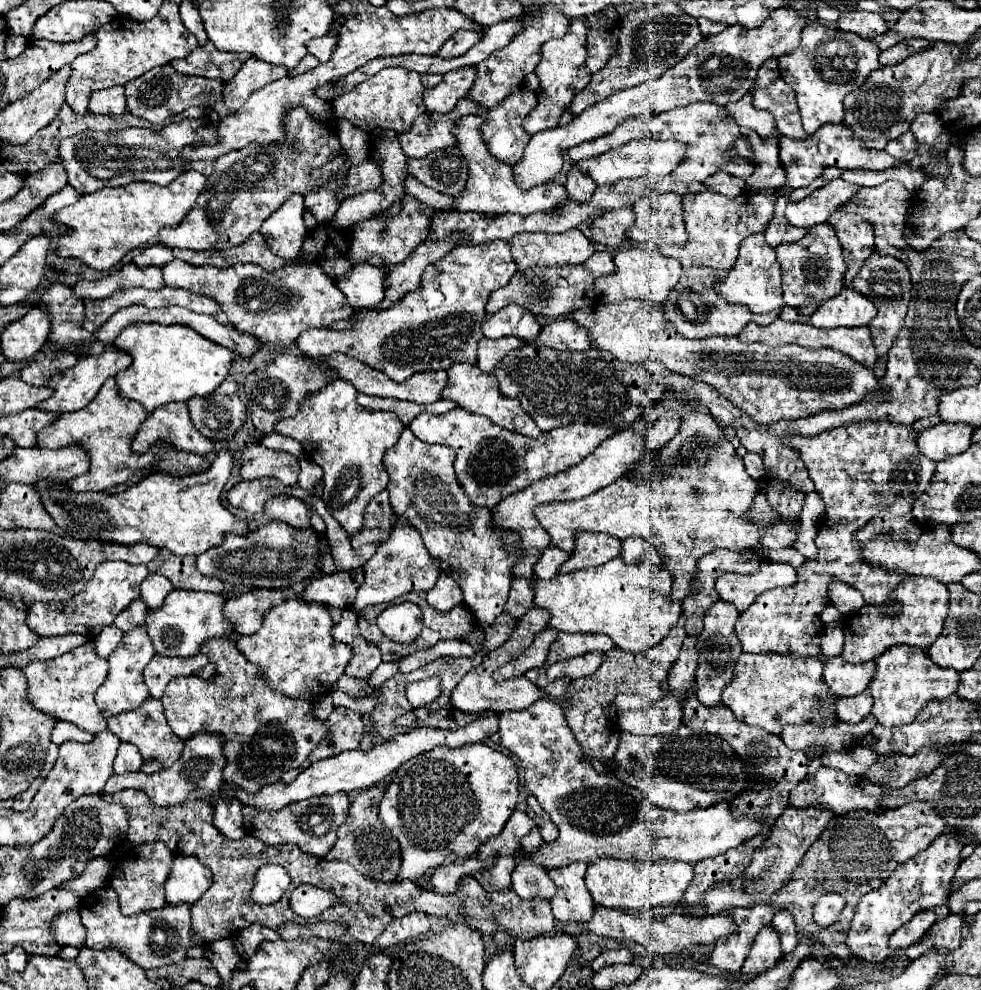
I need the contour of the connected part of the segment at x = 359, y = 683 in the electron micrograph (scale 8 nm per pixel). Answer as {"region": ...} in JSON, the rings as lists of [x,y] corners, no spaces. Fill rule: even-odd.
{"region":[[[346,673],[338,679],[338,687],[342,687],[342,689],[344,689],[344,693],[346,693],[346,695],[350,695],[350,697],[358,697],[358,695],[360,695],[360,691],[362,691],[366,685],[368,685],[368,681],[366,681],[366,679],[348,677]]]}

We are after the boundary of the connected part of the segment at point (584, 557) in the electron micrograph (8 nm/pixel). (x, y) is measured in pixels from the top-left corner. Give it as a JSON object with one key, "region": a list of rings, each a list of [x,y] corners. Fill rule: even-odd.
{"region":[[[576,533],[576,549],[572,559],[562,565],[560,573],[588,569],[594,565],[604,565],[606,561],[620,555],[620,539],[604,533]]]}

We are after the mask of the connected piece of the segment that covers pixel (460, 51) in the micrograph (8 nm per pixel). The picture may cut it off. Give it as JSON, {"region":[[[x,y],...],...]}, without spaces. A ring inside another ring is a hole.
{"region":[[[460,31],[460,33],[456,33],[448,43],[442,45],[438,57],[442,57],[442,59],[460,57],[460,55],[464,55],[476,41],[480,41],[480,37],[484,37],[484,35],[472,33],[472,31]]]}

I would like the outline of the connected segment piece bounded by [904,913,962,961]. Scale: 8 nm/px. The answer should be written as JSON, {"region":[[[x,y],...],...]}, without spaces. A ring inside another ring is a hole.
{"region":[[[950,913],[946,919],[940,919],[932,925],[932,929],[922,937],[922,941],[910,945],[904,953],[910,961],[922,957],[930,947],[938,951],[952,951],[960,945],[960,931],[962,931],[962,915]]]}

